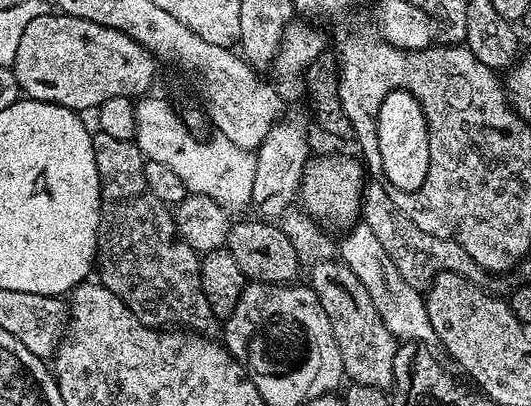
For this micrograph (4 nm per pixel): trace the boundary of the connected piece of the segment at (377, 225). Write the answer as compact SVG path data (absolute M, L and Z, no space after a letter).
M372 180L364 187L364 196L360 200L360 218L363 225L368 226L378 236L378 244L386 248L388 261L398 268L402 280L410 284L415 290L423 291L431 287L436 274L454 272L464 278L473 280L481 277L480 267L466 256L466 248L459 246L454 240L442 240L438 236L430 236L430 232L422 232L414 220L410 220L390 200L388 186L383 181Z

